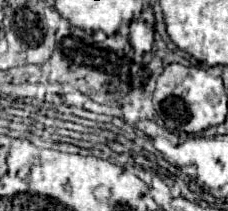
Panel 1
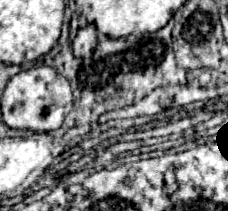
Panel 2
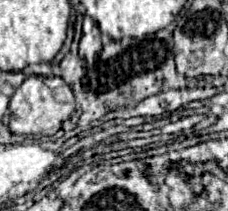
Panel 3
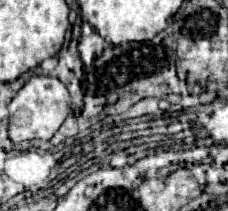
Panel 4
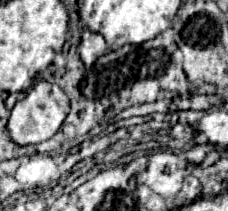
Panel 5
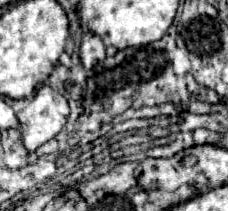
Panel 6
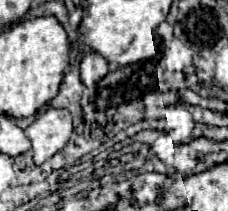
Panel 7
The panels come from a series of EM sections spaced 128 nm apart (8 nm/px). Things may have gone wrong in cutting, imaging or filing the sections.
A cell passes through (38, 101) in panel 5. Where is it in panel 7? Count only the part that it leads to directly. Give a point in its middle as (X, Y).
(53, 131)

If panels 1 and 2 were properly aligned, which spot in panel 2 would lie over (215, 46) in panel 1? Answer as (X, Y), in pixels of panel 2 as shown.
(12, 46)

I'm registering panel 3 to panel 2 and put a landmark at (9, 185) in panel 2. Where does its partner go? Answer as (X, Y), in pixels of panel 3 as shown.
(11, 186)

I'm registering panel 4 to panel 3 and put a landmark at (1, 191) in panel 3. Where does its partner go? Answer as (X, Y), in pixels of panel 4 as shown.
(2, 192)

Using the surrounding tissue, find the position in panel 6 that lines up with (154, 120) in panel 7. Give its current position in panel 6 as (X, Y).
(152, 107)

